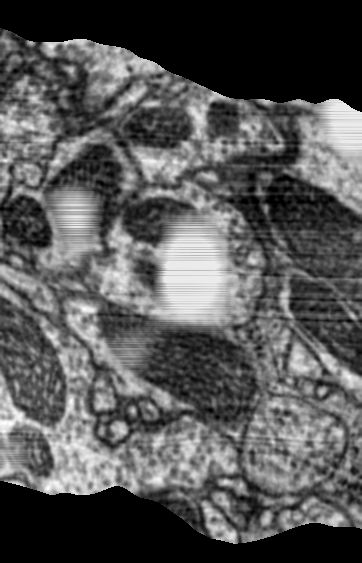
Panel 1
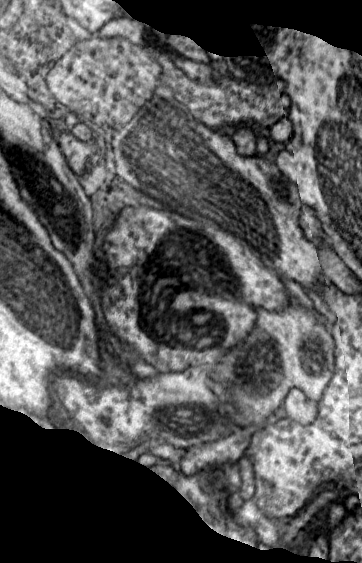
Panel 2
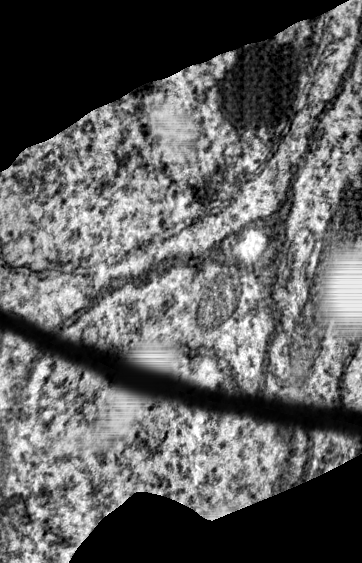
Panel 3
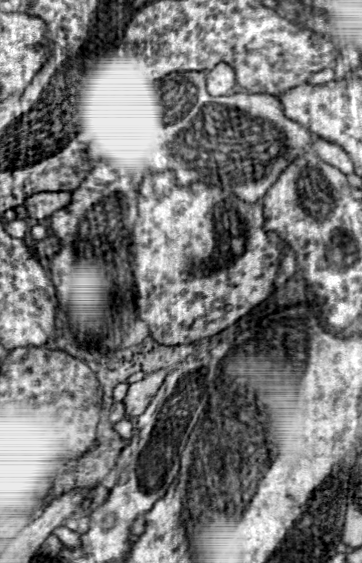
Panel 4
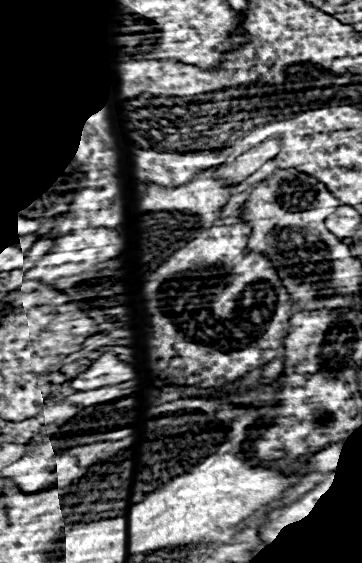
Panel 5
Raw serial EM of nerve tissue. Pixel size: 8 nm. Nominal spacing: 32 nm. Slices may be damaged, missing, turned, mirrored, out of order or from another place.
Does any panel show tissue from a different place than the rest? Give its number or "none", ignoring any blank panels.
3

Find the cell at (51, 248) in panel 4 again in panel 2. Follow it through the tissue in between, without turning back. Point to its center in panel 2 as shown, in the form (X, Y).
(243, 141)

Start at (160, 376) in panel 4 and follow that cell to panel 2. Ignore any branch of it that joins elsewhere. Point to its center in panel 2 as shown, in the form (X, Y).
(77, 155)

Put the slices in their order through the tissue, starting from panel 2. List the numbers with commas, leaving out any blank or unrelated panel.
2, 5, 1, 4

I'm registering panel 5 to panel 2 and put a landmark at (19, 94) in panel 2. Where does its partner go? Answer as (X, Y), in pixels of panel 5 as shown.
(19, 449)

